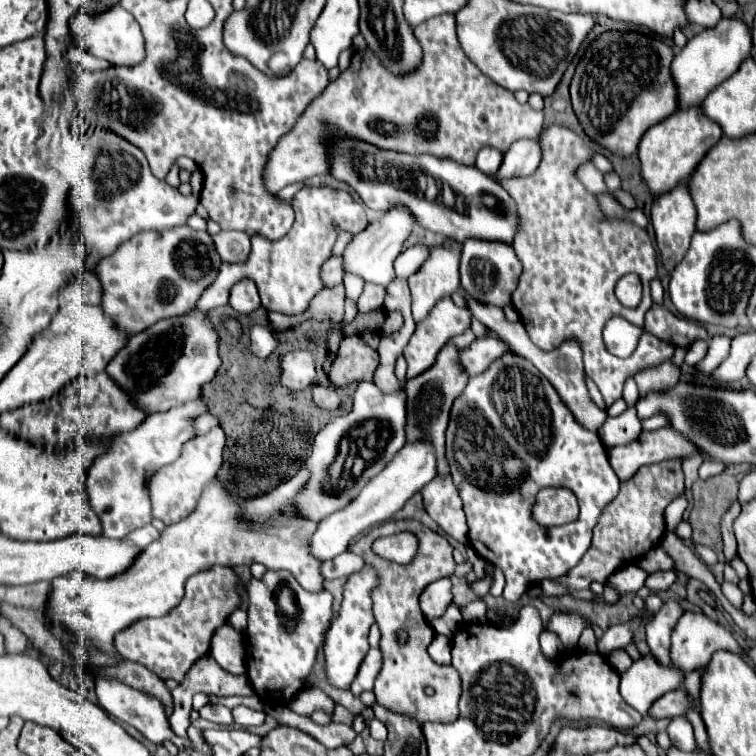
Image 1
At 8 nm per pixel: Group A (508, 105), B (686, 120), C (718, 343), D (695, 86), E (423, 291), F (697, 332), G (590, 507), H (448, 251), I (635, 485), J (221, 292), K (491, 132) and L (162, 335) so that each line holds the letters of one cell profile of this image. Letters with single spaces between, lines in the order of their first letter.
A K
B
C
D
E H
F
G
I
J
L

